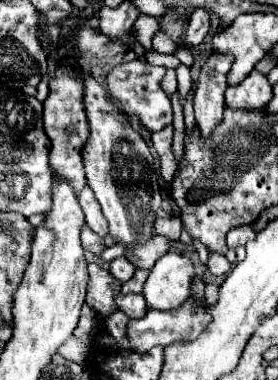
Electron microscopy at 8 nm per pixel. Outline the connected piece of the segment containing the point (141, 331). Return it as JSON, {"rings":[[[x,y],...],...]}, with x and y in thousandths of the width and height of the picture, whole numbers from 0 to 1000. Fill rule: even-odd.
{"rings":[[[680,782],[680,792],[651,797],[651,808],[629,808],[629,818],[565,818],[565,813],[536,813],[529,829],[514,839],[493,845],[464,845],[464,866],[457,866],[457,887],[471,897],[471,908],[486,913],[486,924],[522,929],[536,918],[550,918],[558,908],[601,913],[608,903],[637,903],[637,897],[665,897],[665,892],[709,892],[709,882],[723,882],[723,871],[745,861],[752,850],[752,803],[737,808],[709,808],[694,813],[694,782]],[[709,824],[737,824],[737,829],[709,829]]]}

